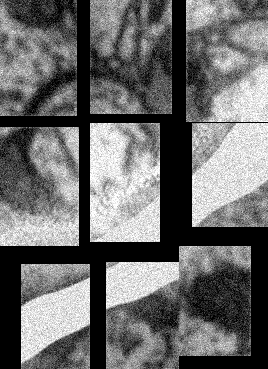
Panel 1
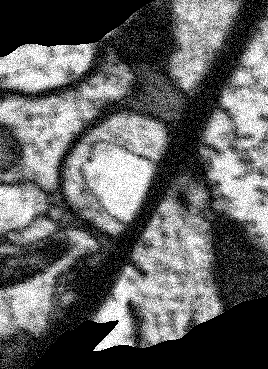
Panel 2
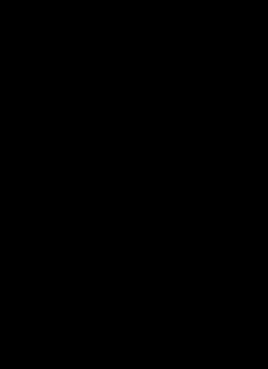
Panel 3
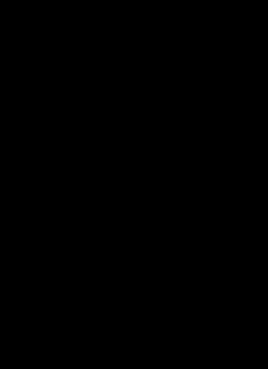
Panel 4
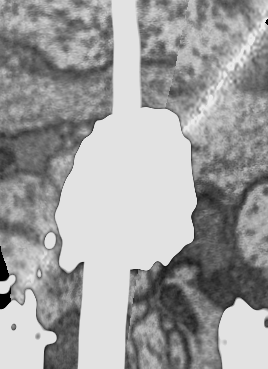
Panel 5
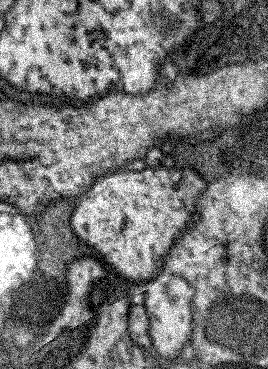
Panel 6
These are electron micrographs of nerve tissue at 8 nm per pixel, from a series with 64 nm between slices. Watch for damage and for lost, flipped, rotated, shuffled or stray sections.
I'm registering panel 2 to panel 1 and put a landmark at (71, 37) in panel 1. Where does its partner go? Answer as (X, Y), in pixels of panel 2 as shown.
(22, 175)

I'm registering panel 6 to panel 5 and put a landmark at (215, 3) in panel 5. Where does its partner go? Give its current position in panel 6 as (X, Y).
(10, 33)

